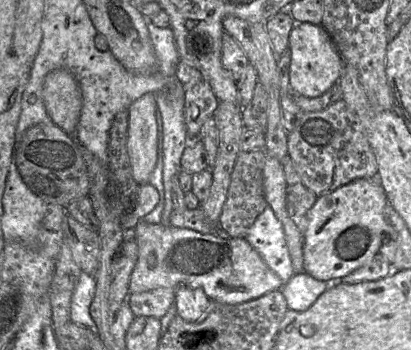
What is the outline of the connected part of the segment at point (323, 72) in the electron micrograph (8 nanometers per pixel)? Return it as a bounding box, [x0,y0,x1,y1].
[289,23,344,98]

